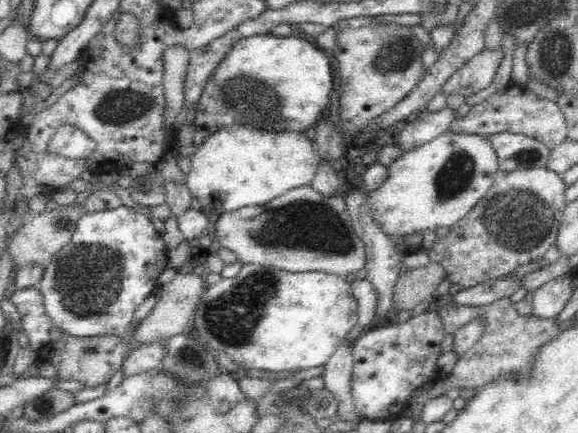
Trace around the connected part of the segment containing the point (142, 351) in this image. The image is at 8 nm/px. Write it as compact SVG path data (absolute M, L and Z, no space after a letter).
M165 341L138 346L122 362L121 378L135 376L157 369L165 354Z

